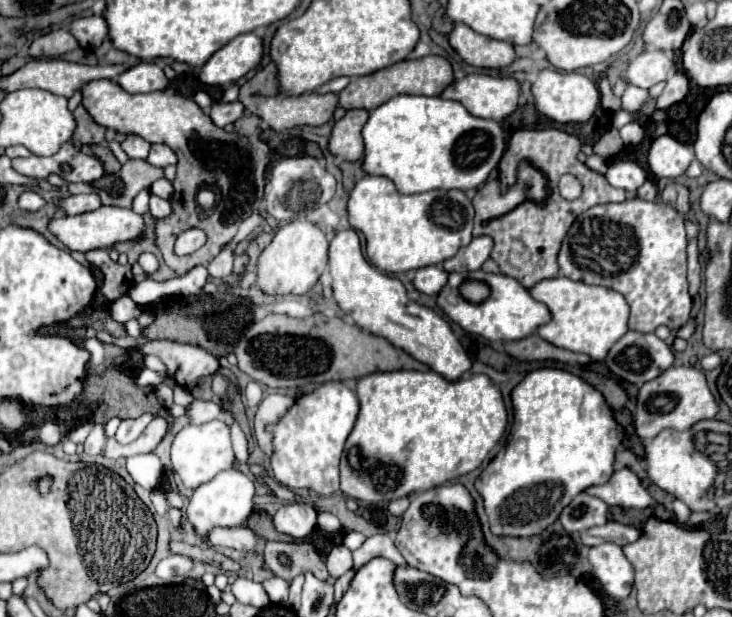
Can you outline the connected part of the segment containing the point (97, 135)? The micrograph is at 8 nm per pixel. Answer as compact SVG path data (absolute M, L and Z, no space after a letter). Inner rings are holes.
M78 106L74 110L74 116L76 116L76 122L78 122L78 128L74 132L76 142L80 142L80 144L102 144L104 142L106 128L96 124L94 118L86 112L84 106Z

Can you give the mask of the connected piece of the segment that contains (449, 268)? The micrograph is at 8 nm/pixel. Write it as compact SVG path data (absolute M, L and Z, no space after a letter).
M478 236L468 246L460 248L452 258L444 262L446 272L468 272L468 270L480 270L482 264L490 258L492 252L492 238Z

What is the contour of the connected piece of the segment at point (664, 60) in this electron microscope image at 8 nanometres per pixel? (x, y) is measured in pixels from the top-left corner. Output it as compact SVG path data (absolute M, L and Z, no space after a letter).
M648 48L638 58L634 58L622 76L628 84L636 84L640 88L650 88L662 80L668 78L668 74L674 70L672 58L656 48Z

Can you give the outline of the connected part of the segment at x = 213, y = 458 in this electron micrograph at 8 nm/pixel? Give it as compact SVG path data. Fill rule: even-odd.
M210 420L206 424L184 426L172 442L172 468L180 476L186 488L198 488L200 484L212 480L218 472L234 468L236 456L230 442L230 428L222 420Z

